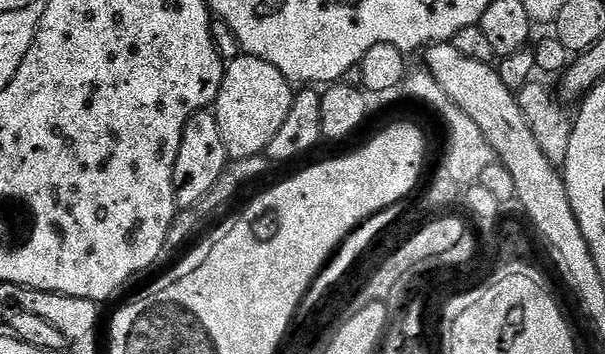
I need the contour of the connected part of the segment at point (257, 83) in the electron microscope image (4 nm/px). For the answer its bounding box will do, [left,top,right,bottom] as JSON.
[212,55,295,161]

